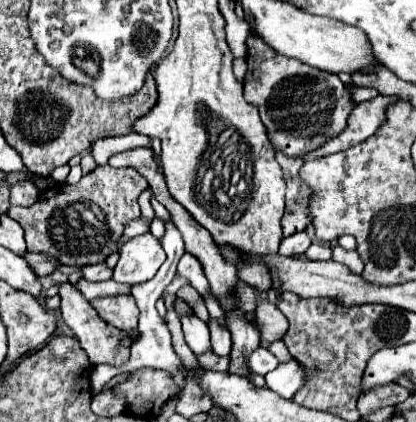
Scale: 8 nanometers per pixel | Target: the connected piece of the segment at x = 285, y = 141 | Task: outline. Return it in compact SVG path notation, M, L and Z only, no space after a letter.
M252 24L246 62L248 72L244 78L244 98L258 106L272 146L280 148L286 156L302 156L346 128L346 120L354 110L354 104L350 100L348 88L336 74L316 70L308 64L302 64L300 60L278 54L254 32Z

